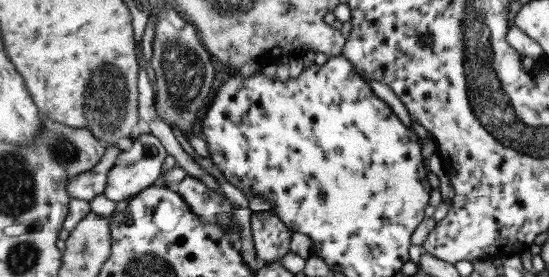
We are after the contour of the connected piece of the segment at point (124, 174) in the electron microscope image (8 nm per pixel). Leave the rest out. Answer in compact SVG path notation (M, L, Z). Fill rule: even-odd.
M142 129L141 135L136 137L135 140L131 140L125 150L120 153L120 156L117 156L116 164L114 164L108 176L105 188L106 198L114 202L128 201L131 197L135 197L143 190L156 184L156 180L163 177L163 167L168 156L164 144L154 134Z

